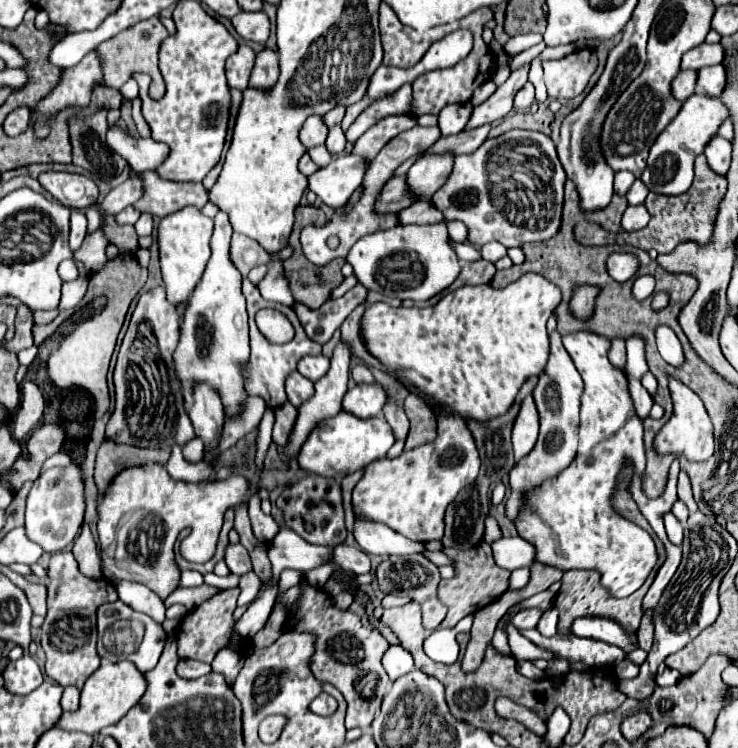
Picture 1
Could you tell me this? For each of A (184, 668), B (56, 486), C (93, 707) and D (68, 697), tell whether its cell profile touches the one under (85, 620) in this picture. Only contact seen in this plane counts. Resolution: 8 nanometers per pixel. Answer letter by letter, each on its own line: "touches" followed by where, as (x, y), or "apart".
A: apart
B: touches (59, 551)
C: touches (89, 676)
D: touches (72, 685)

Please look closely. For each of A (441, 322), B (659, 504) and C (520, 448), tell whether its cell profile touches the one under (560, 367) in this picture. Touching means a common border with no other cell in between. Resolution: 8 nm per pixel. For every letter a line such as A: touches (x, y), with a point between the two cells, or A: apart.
A: touches (548, 355)
B: touches (551, 478)
C: touches (538, 428)

